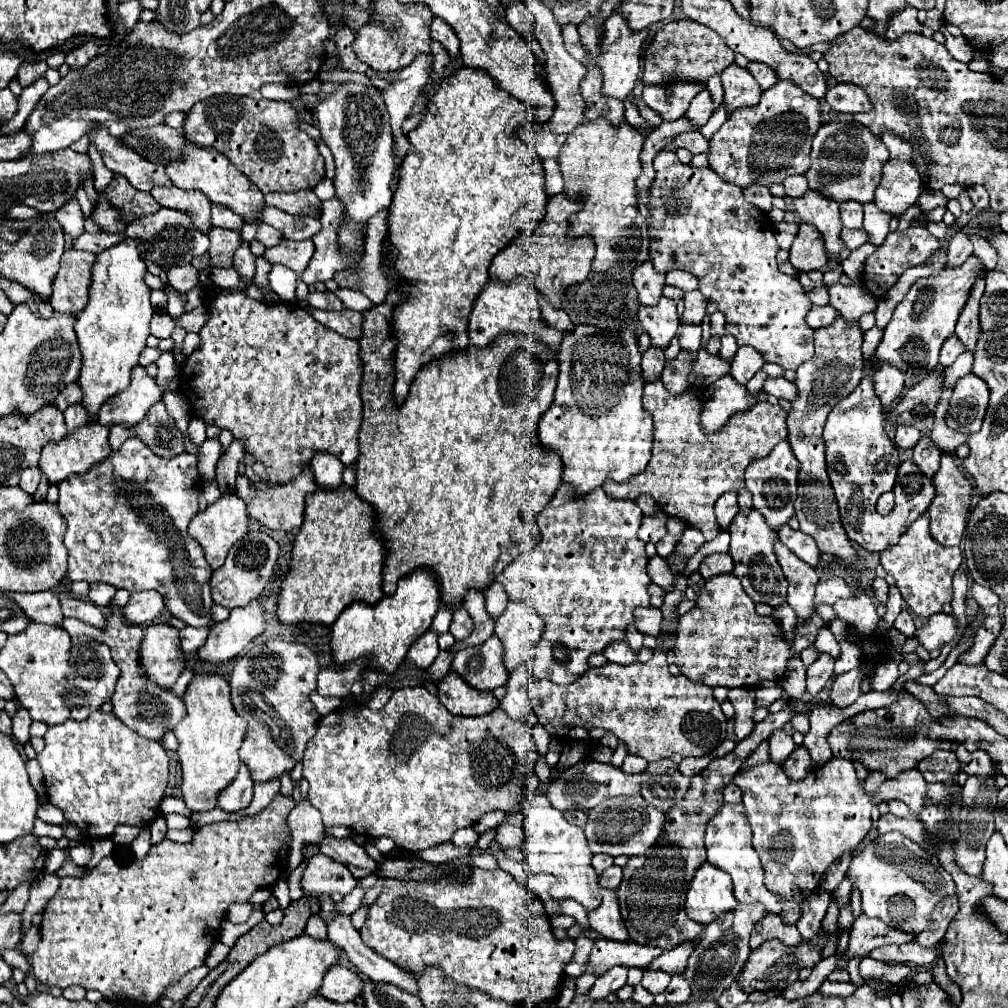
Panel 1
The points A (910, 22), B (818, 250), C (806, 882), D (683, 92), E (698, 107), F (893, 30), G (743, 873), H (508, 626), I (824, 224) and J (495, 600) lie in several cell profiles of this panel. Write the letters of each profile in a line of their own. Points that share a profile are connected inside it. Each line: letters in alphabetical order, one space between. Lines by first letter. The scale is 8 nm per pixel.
A F
B
C
D
E
G
H
I
J

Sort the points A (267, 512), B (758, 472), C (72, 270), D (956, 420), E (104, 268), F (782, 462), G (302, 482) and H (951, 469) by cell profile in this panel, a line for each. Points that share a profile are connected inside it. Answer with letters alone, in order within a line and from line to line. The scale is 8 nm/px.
A G
B F
C
D
E
H

